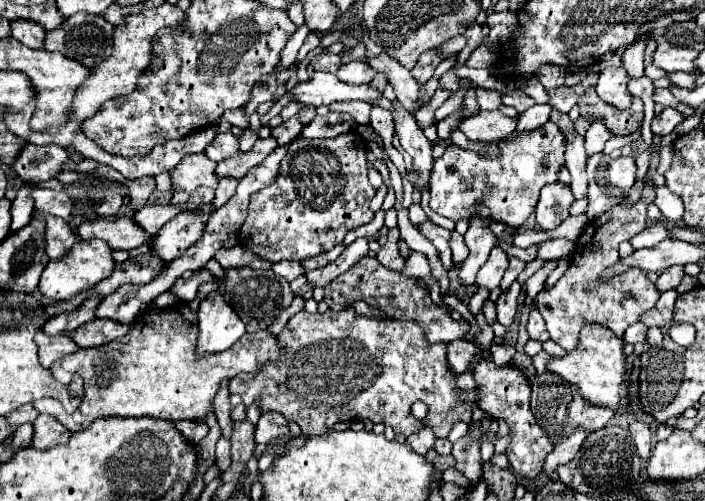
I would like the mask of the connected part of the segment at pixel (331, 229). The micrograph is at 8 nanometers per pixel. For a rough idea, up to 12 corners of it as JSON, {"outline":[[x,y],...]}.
{"outline":[[356,133],[294,139],[238,243],[300,261],[374,219]]}

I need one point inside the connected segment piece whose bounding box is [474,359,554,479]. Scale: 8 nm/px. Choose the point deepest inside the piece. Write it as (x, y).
(505, 395)

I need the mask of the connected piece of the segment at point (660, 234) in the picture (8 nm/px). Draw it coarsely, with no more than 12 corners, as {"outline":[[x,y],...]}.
{"outline":[[660,221],[648,225],[630,243],[634,249],[654,247],[668,237]]}

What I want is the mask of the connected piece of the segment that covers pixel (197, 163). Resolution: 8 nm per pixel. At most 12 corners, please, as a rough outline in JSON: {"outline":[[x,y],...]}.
{"outline":[[186,155],[172,169],[176,189],[216,189],[216,163]]}

